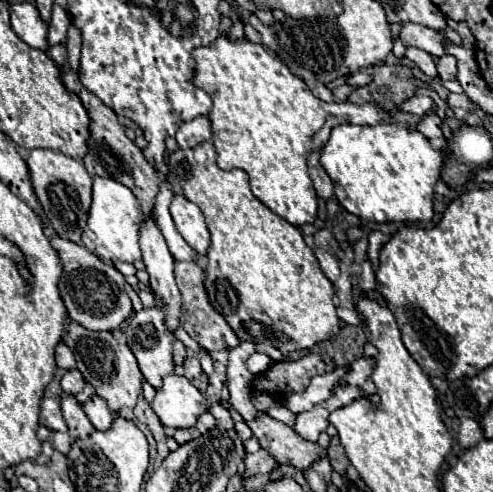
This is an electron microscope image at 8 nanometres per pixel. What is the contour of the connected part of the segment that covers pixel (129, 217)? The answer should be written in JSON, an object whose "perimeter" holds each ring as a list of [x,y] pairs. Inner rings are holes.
{"perimeter":[[[93,177],[92,203],[87,217],[87,229],[83,231],[83,245],[101,257],[103,261],[125,261],[135,263],[141,259],[139,251],[139,227],[143,223],[143,213],[139,207],[137,197],[119,181],[105,179],[105,177]]]}

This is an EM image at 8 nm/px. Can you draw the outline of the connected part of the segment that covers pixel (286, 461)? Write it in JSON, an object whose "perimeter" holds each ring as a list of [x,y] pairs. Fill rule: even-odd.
{"perimeter":[[[261,415],[247,425],[257,437],[261,449],[265,449],[279,465],[293,465],[305,473],[313,463],[327,457],[327,451],[319,443],[303,441],[289,425],[267,415]]]}

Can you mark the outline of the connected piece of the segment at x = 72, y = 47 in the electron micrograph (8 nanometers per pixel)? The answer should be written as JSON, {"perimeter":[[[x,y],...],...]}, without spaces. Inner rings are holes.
{"perimeter":[[[75,25],[69,27],[69,37],[67,37],[67,51],[69,51],[69,67],[73,71],[79,69],[79,57],[81,57],[81,33]]]}

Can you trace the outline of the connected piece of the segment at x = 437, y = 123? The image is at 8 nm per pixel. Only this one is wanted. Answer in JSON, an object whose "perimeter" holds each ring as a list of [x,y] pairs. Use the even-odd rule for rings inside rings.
{"perimeter":[[[429,113],[429,115],[423,115],[423,119],[417,125],[417,131],[421,131],[427,139],[437,139],[437,137],[443,137],[441,125],[443,121],[435,113]]]}

